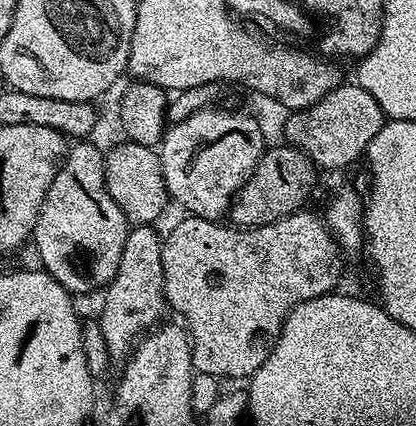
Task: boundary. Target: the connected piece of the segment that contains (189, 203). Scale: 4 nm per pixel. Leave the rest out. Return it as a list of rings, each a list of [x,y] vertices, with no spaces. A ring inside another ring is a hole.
[[[205,107],[185,118],[185,122],[171,124],[163,133],[157,151],[168,197],[174,203],[176,200],[184,208],[182,210],[184,213],[218,221],[228,215],[236,194],[253,174],[257,162],[265,151],[265,143],[263,144],[263,132],[253,117],[246,116],[243,112],[222,112],[215,107]]]

